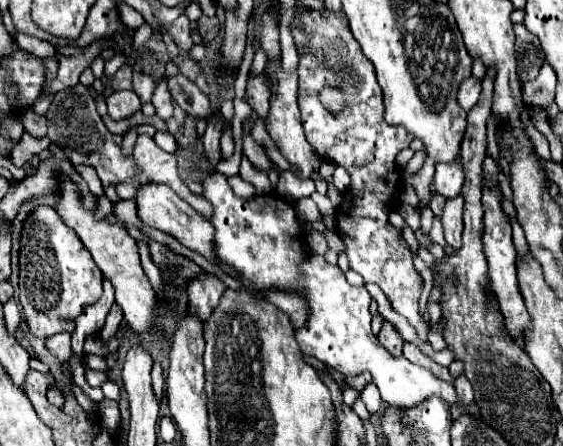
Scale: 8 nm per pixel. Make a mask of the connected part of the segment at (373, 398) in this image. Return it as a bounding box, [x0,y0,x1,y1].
[361,381,381,413]

